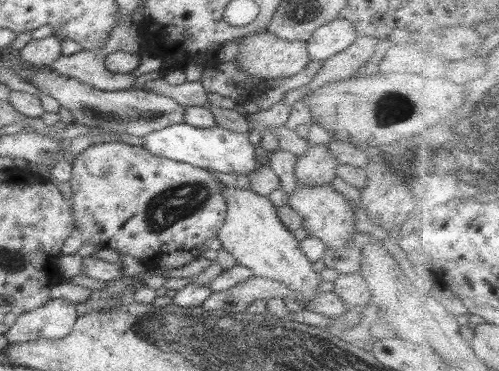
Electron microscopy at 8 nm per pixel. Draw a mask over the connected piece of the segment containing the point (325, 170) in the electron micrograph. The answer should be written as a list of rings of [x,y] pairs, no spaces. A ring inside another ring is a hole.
[[[309,142],[310,149],[297,157],[295,175],[297,183],[306,187],[322,187],[329,184],[336,176],[339,163],[329,152],[329,143]]]

